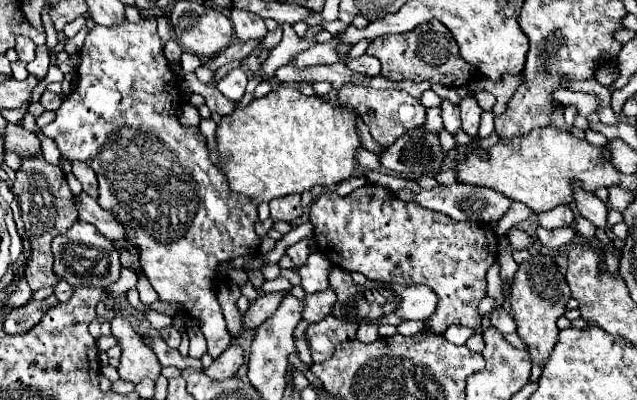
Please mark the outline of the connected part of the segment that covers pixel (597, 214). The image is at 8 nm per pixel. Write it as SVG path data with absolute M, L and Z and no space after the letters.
M575 184L575 202L577 202L577 210L581 216L585 216L587 220L591 220L597 228L601 230L611 230L609 222L607 222L607 206L595 196L595 194L589 194L589 192L583 192L579 190L579 186Z

